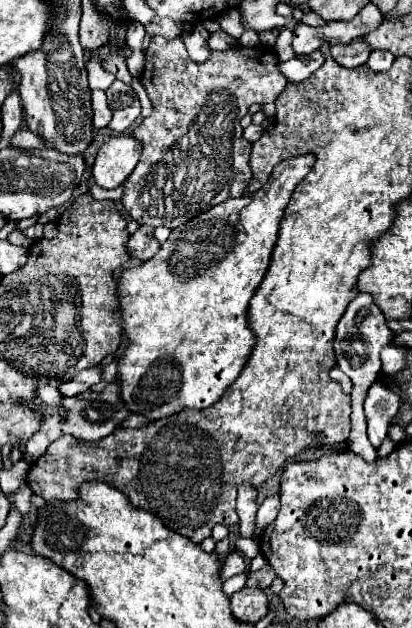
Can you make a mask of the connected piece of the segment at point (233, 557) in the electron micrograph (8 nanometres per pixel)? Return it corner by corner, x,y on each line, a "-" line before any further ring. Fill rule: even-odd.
232,551
226,559
224,559
224,565
222,565
222,573
220,577
226,581
230,579
232,575
238,575
246,569
246,563
244,563
244,557
238,553
238,551

